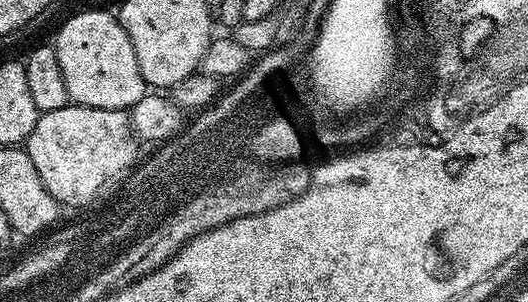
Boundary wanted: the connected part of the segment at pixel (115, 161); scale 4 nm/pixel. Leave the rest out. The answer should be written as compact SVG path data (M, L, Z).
M72 103L59 111L40 114L35 123L35 131L31 131L27 142L29 158L31 163L35 163L35 171L39 171L39 179L43 179L43 187L47 187L47 191L51 191L53 198L63 207L87 204L112 177L119 176L124 169L124 173L132 170L138 160L137 148L139 142L133 136L126 110L96 109Z

